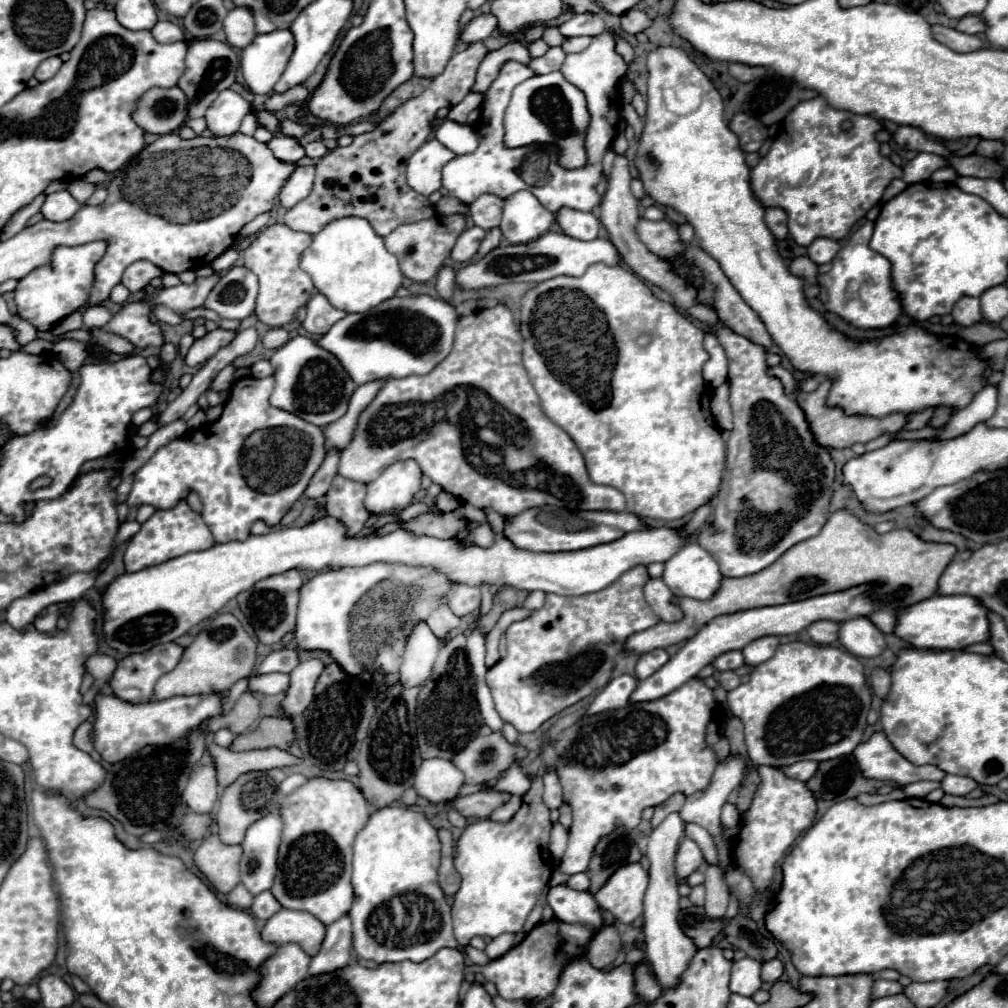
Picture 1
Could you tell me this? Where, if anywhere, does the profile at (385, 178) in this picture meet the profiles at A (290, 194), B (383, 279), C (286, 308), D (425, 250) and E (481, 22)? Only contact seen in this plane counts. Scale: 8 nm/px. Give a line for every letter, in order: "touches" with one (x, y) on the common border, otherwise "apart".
A: touches (309, 191)
B: touches (352, 215)
C: touches (295, 230)
D: touches (410, 222)
E: touches (475, 41)

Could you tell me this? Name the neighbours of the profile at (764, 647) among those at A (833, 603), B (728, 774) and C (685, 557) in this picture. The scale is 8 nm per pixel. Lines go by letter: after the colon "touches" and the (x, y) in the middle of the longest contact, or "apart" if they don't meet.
A: touches (759, 638)
B: apart
C: apart

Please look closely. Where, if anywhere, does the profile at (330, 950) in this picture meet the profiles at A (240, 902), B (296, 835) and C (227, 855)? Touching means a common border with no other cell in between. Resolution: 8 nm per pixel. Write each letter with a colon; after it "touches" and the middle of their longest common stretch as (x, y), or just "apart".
A: apart
B: touches (337, 919)
C: apart

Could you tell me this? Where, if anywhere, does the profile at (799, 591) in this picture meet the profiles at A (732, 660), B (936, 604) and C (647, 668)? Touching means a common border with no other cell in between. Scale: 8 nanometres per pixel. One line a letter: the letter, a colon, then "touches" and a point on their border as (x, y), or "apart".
A: apart
B: touches (916, 602)
C: touches (653, 649)

